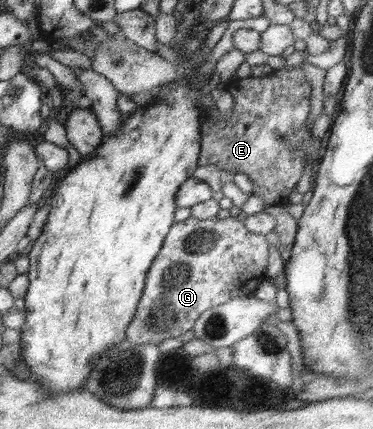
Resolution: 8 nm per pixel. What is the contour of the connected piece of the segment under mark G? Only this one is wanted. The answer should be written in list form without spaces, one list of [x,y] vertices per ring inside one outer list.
[[[188,218],[175,222],[165,237],[160,253],[147,271],[145,287],[137,304],[132,322],[128,324],[126,336],[132,345],[160,345],[164,340],[180,338],[193,329],[203,312],[224,304],[237,296],[254,293],[265,278],[268,251],[270,248],[264,235],[248,232],[237,218],[198,220]]]

